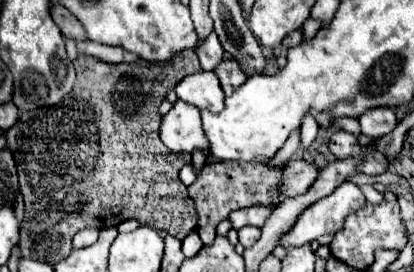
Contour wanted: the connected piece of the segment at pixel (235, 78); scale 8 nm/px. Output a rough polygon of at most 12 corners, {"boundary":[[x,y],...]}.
{"boundary":[[222,60],[214,72],[230,96],[246,82],[236,60]]}

